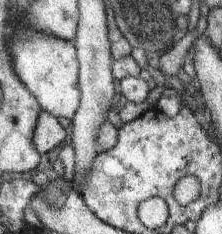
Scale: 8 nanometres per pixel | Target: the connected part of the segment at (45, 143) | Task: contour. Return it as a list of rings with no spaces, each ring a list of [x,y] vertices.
[[[41,110],[33,134],[33,145],[36,150],[46,156],[56,146],[62,146],[66,142],[64,138],[66,138],[66,131],[58,123],[58,119]]]

